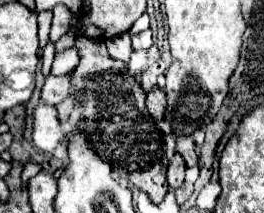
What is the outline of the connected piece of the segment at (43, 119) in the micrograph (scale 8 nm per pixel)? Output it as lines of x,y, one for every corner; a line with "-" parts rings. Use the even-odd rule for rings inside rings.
38,103
34,113
34,135
32,135
34,144
42,151
52,153
62,135
64,133
60,129
56,109
52,105

